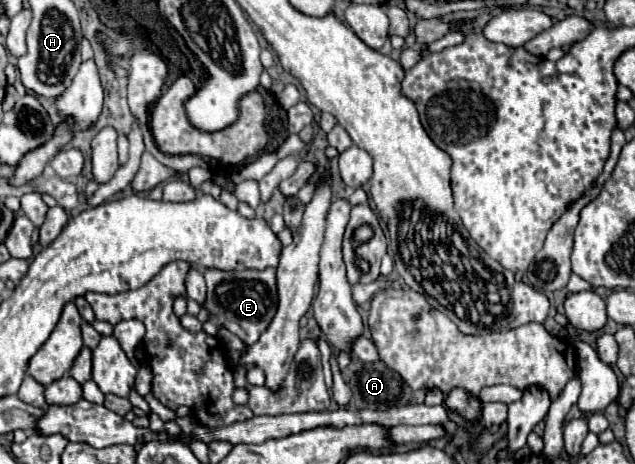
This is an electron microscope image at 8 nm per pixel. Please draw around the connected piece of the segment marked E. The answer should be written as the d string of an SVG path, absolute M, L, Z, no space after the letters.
M207 270L205 272L207 282L207 304L205 308L215 316L215 320L239 336L247 346L255 344L259 336L265 332L269 322L273 320L273 314L277 310L277 288L275 288L275 270Z

